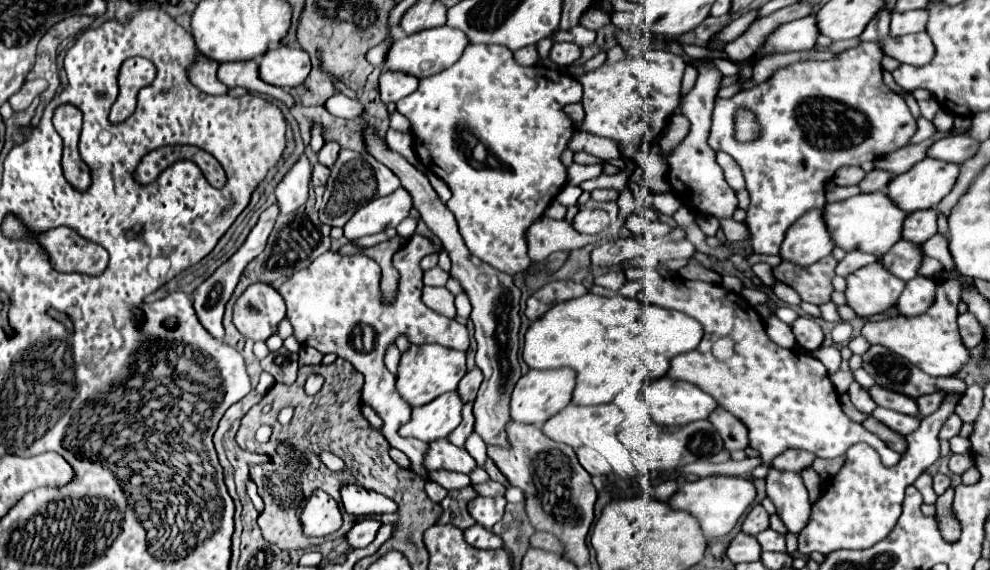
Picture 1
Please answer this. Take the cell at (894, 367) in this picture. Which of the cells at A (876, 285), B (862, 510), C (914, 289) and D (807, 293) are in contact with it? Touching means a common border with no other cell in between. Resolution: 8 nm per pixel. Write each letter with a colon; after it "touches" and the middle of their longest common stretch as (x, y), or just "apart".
A: apart
B: touches (953, 396)
C: apart
D: apart

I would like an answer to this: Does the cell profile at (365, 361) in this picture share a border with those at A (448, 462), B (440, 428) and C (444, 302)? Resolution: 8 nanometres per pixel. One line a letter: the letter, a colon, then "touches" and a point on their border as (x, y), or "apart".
A: touches (423, 459)
B: touches (410, 436)
C: touches (432, 308)

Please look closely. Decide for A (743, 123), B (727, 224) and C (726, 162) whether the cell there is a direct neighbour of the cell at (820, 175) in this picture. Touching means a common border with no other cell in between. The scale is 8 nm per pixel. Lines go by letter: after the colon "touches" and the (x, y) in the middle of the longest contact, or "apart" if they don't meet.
A: touches (755, 122)
B: touches (749, 230)
C: touches (736, 163)

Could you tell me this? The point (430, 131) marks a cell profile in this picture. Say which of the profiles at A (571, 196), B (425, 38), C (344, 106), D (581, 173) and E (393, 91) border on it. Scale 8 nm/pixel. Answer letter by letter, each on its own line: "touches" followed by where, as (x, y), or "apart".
A: touches (560, 191)
B: touches (447, 67)
C: apart
D: touches (567, 174)
E: touches (409, 93)

